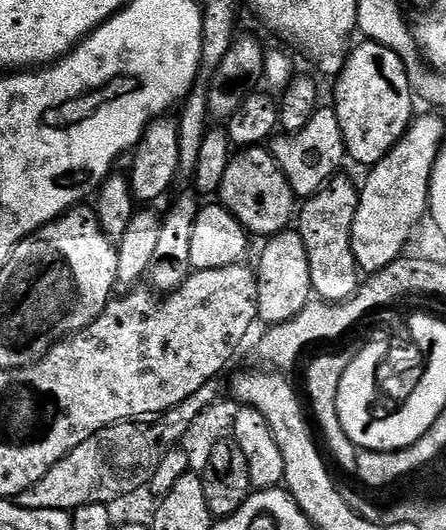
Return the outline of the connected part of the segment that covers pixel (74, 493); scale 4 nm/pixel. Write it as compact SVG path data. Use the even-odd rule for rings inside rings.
M216 382L203 385L199 393L187 397L187 401L152 421L122 421L105 431L95 433L87 441L83 441L83 445L71 449L71 453L67 453L63 461L47 469L47 474L42 479L35 481L31 489L19 496L21 506L27 509L59 509L72 513L78 507L96 503L108 504L135 489L147 487L153 479L155 469L159 469L159 461L163 461L163 457L167 457L167 453L182 442L195 417L218 402L217 386Z

